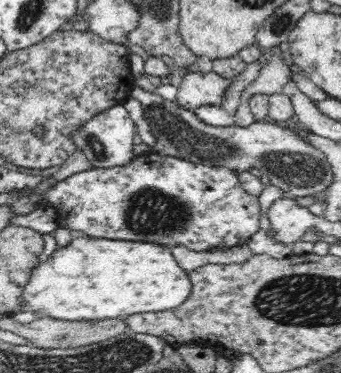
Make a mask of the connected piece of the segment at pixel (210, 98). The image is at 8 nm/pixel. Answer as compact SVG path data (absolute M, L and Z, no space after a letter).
M190 71L180 81L175 103L184 108L187 115L200 106L220 105L221 96L230 79L224 79L214 72Z

